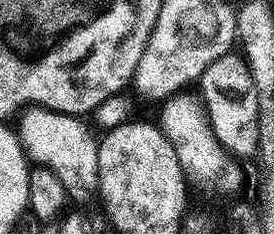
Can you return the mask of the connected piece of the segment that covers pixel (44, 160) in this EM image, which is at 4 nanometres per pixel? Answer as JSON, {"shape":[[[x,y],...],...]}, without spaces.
{"shape":[[[31,106],[18,115],[17,133],[23,153],[35,166],[53,171],[67,190],[68,199],[83,202],[99,184],[99,144],[92,127],[82,117]]]}

